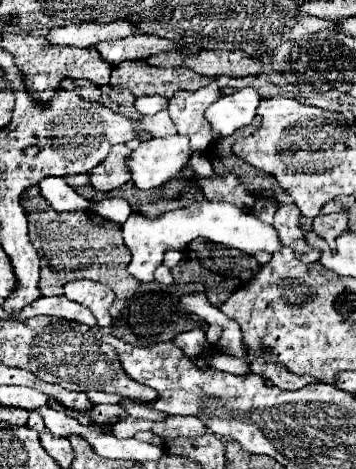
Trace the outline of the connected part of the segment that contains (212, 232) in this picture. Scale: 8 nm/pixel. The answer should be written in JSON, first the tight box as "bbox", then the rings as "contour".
{"bbox":[92,198,282,282],"contour":[[[112,198],[112,200],[102,200],[102,202],[92,202],[92,210],[98,212],[98,216],[118,222],[118,224],[122,224],[130,216],[122,224],[122,234],[124,234],[126,248],[130,250],[130,256],[132,256],[132,260],[128,264],[128,272],[140,282],[154,280],[154,270],[156,270],[156,266],[162,264],[162,254],[166,250],[170,250],[170,248],[184,250],[194,238],[206,238],[210,242],[216,242],[216,244],[222,244],[228,248],[238,248],[244,254],[254,254],[258,250],[272,254],[282,248],[274,226],[262,224],[262,220],[256,218],[264,212],[262,204],[252,206],[250,214],[248,214],[246,210],[242,212],[242,208],[232,206],[230,202],[212,202],[212,200],[202,198],[202,200],[192,200],[188,206],[170,210],[162,216],[146,218],[146,216],[136,216],[136,212],[130,210],[130,204],[126,200]]]}

